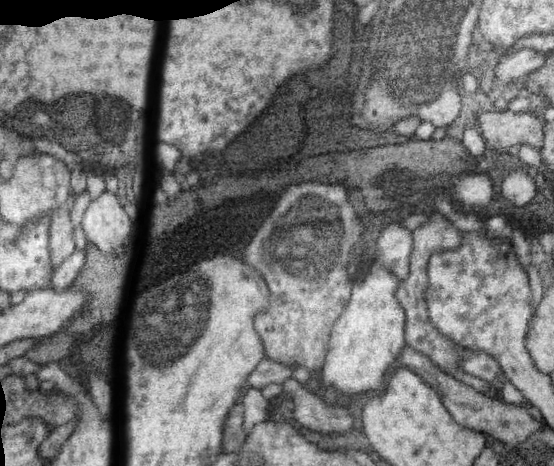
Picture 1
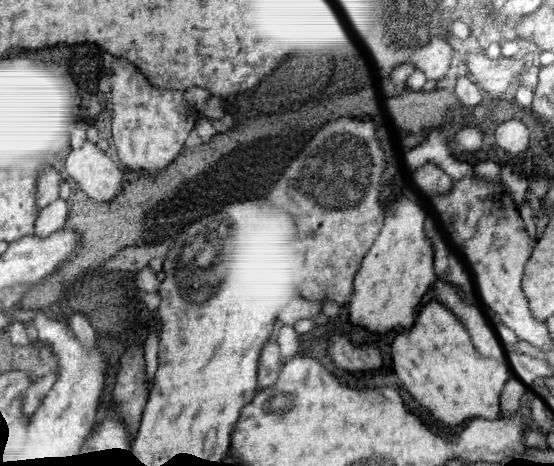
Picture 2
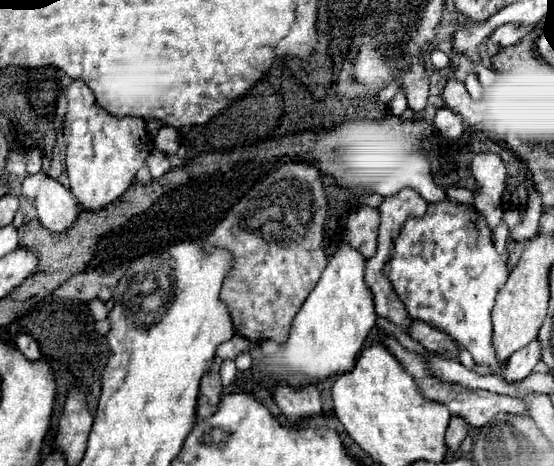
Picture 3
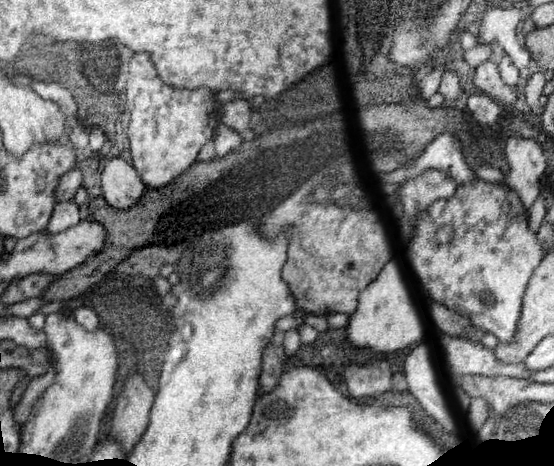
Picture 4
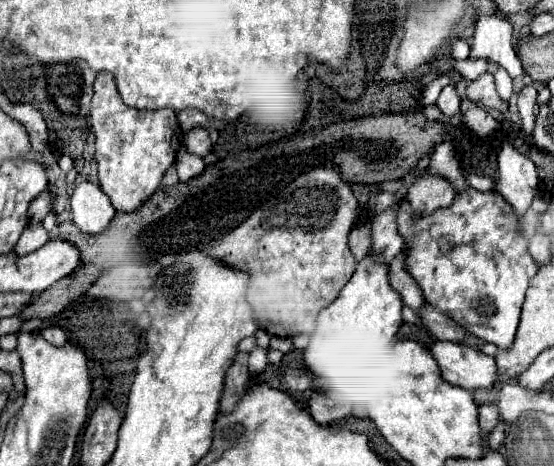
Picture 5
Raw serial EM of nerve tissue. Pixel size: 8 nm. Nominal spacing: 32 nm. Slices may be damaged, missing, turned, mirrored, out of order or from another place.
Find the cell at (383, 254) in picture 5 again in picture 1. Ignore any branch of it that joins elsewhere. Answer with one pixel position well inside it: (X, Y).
(394, 250)

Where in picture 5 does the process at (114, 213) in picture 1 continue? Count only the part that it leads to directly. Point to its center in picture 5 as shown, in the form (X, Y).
(92, 213)

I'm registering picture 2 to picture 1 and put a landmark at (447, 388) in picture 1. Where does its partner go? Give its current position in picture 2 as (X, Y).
(473, 320)

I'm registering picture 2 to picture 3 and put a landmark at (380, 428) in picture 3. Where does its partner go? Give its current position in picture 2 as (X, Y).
(439, 386)

